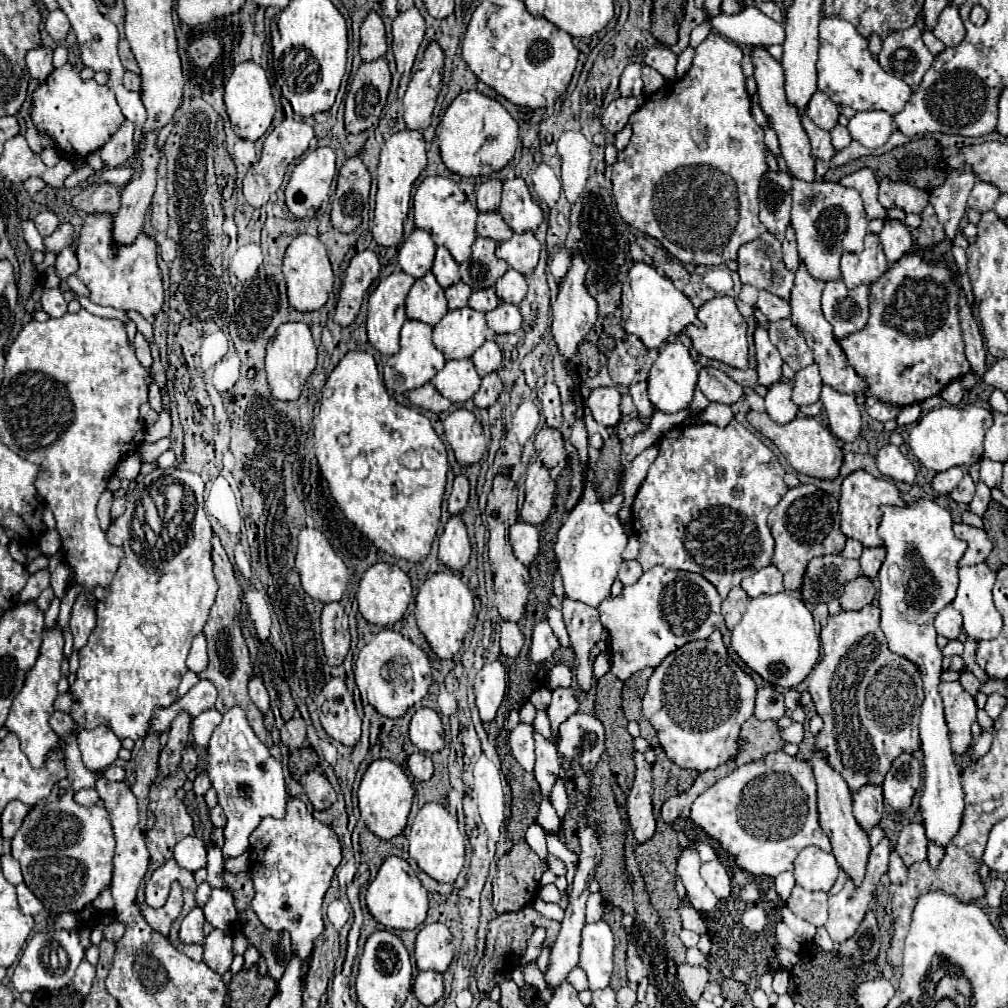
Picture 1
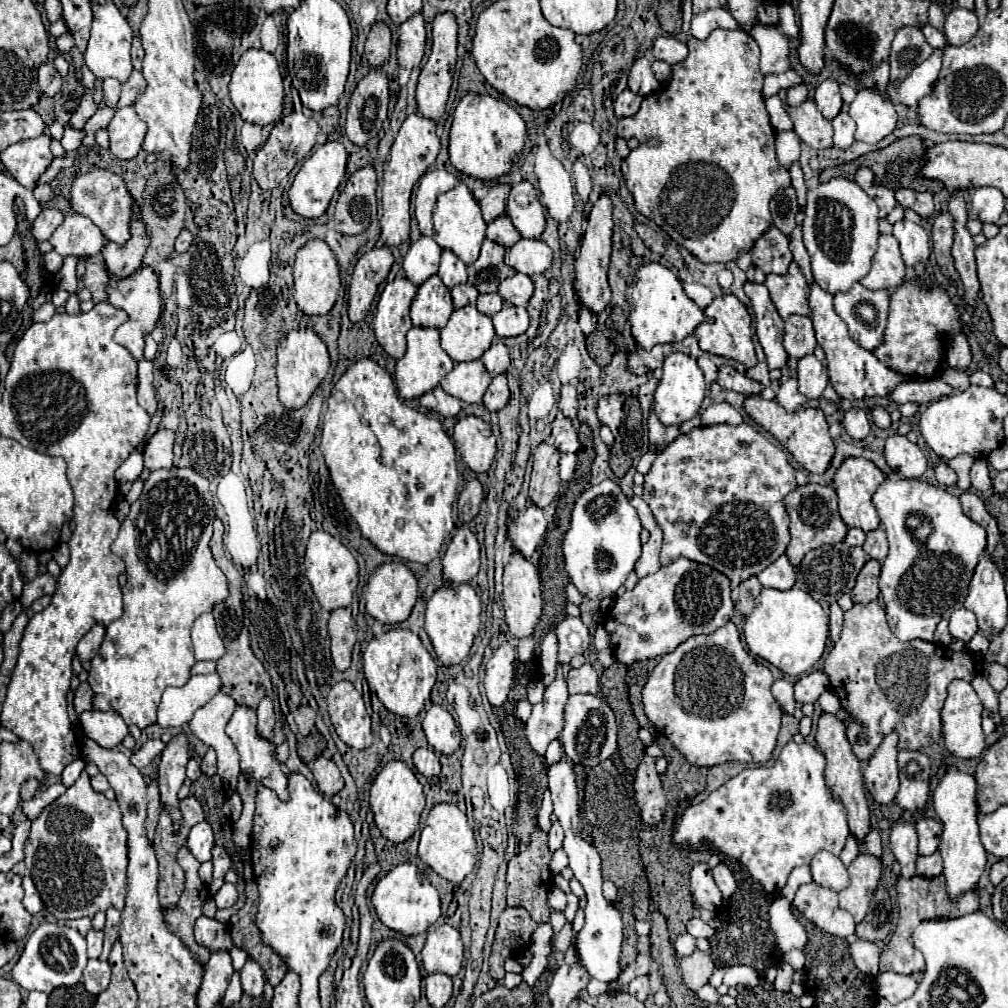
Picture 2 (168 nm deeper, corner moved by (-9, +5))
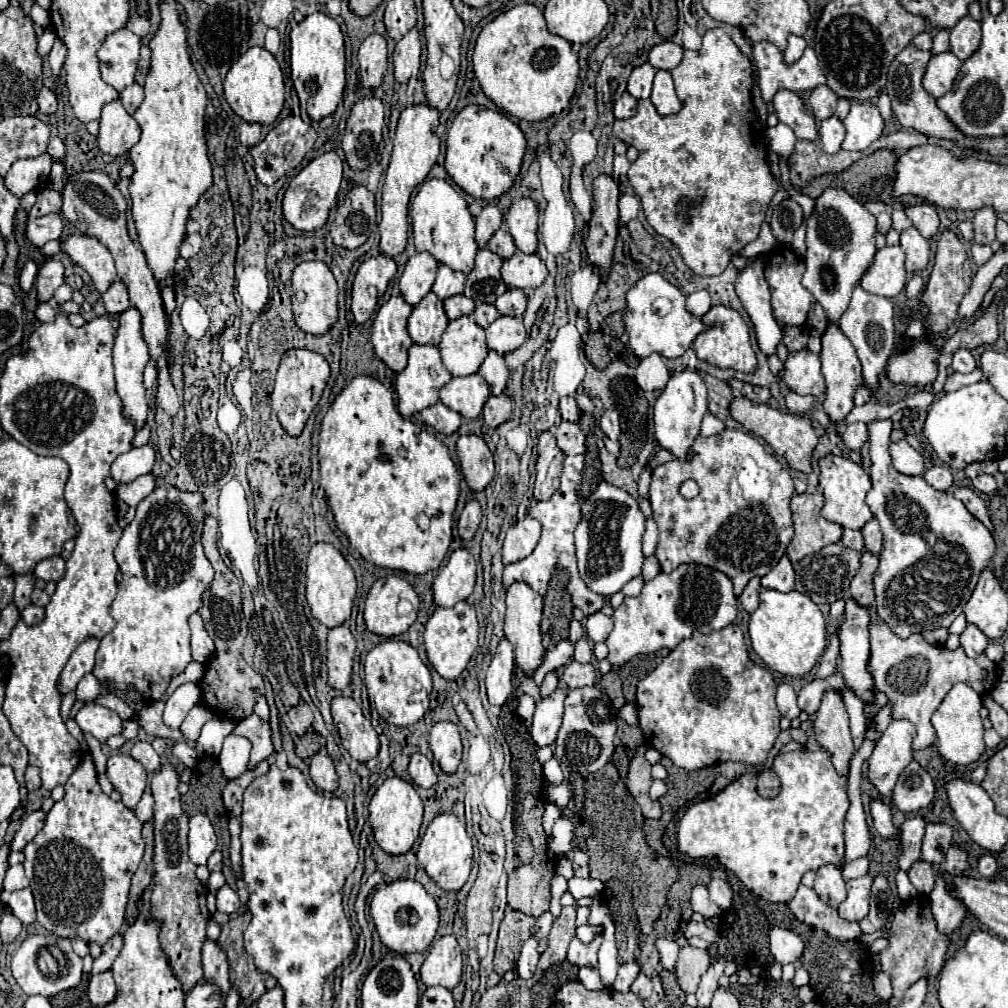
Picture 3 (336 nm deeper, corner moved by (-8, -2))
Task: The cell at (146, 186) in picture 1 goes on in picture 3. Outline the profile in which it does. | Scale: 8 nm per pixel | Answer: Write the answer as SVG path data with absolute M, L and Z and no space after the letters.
M114 281L110 285L110 289L102 295L102 301L104 301L108 315L120 315L120 313L124 313L124 309L130 309L128 291L122 281Z

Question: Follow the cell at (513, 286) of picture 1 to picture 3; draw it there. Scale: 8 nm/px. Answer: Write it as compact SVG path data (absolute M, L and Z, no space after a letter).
M508 289L504 295L496 299L496 309L500 315L510 315L510 317L522 317L526 311L526 295L522 289Z

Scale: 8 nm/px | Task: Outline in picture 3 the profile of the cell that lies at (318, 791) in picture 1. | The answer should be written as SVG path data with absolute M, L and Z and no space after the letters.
M320 749L316 755L310 757L310 779L324 793L332 793L338 787L338 775L334 771L334 763L324 749Z

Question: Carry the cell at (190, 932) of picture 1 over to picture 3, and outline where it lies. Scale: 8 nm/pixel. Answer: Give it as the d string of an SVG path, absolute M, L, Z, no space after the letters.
M206 939L202 947L202 963L204 963L204 979L208 983L214 983L222 997L228 995L230 991L230 981L228 981L228 961L224 951L218 947L216 941Z

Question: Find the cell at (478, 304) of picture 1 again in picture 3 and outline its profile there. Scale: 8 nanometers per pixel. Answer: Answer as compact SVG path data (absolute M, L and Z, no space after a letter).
M482 303L482 305L478 305L476 309L474 309L474 313L472 313L472 319L482 327L482 329L486 329L492 321L496 321L498 319L498 311L496 311L496 307L494 305L488 305L488 303Z

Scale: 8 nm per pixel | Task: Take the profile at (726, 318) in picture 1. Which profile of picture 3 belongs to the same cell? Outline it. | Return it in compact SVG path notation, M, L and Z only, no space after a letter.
M716 305L702 317L702 321L708 327L692 343L698 359L708 361L710 365L716 365L720 369L736 369L742 373L754 373L756 371L756 355L754 355L752 345L750 345L750 329L736 309Z

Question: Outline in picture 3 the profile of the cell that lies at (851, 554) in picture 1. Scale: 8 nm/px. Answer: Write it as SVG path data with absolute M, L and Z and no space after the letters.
M844 529L842 533L842 543L850 549L856 549L856 551L864 551L864 541L862 541L862 533L856 531L856 529Z

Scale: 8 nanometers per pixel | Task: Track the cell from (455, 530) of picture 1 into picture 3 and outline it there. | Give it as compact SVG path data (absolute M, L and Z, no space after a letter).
M454 549L450 559L442 565L442 569L438 571L434 585L432 585L432 593L434 593L434 603L438 607L452 607L458 601L466 601L474 589L476 583L476 561L474 557L466 551L466 549Z

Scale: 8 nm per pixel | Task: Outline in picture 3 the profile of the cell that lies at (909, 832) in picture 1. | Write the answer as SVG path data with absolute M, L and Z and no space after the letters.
M928 823L922 843L922 859L940 865L952 845L952 827L946 823Z

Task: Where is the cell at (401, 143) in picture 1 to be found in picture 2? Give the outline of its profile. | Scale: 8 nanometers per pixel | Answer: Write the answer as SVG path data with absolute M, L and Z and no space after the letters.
M409 114L391 146L389 162L385 166L383 174L383 214L381 214L381 240L387 246L399 246L409 238L409 196L415 186L415 182L427 172L429 166L433 166L435 158L439 154L439 138L435 136L435 122L429 118L423 118L421 114Z

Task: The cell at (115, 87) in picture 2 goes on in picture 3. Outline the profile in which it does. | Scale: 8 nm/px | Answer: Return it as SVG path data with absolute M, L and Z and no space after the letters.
M112 101L102 109L98 145L108 155L124 155L140 139L140 127L136 119L122 107L120 101Z

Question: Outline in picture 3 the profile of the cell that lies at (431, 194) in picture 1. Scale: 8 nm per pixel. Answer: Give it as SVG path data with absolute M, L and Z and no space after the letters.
M428 179L420 185L412 201L412 235L416 251L428 251L438 263L466 275L474 269L478 251L474 241L474 217L470 215L464 197L446 179Z

